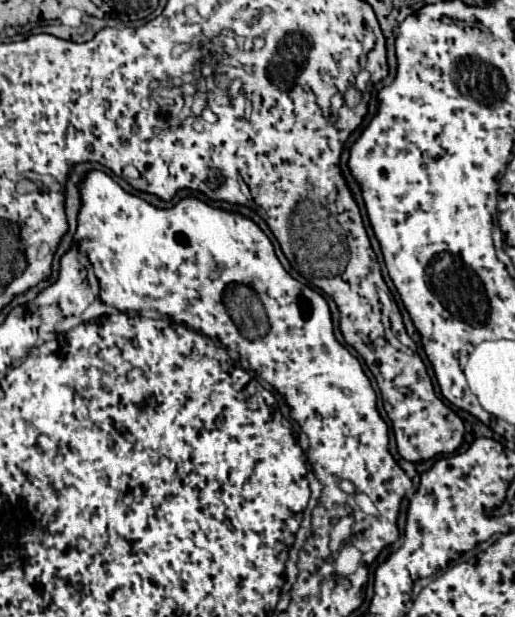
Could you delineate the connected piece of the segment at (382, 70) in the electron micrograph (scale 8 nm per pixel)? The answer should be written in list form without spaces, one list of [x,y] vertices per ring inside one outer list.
[[[370,21],[370,29],[374,31],[376,35],[376,43],[374,43],[374,49],[368,53],[370,57],[370,81],[384,81],[388,77],[388,63],[386,63],[386,47],[384,47],[384,37],[382,37],[382,31],[378,27],[376,21]]]

